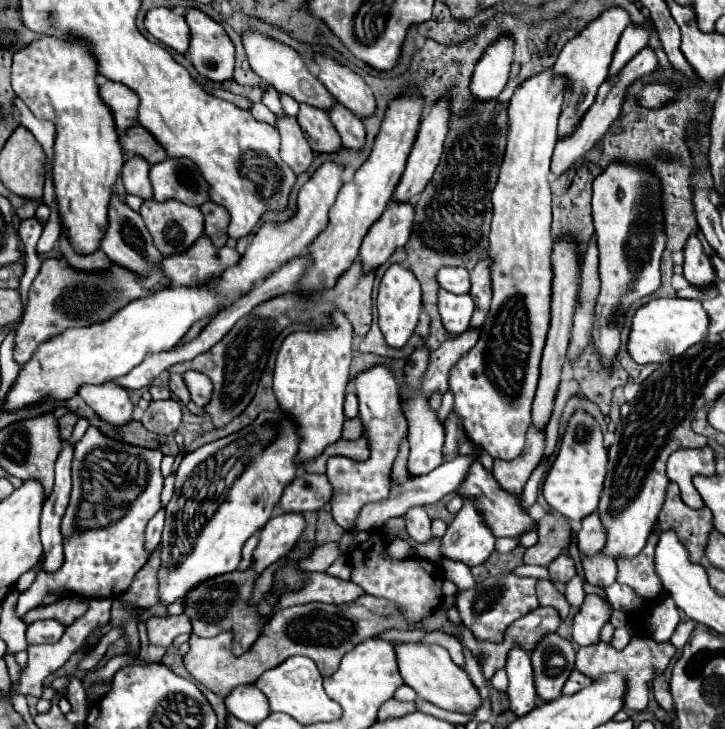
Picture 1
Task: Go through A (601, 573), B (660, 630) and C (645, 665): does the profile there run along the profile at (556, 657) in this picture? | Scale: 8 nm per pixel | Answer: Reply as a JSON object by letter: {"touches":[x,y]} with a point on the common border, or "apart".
{"A":"apart","B":"apart","C":{"touches":[575,660]}}

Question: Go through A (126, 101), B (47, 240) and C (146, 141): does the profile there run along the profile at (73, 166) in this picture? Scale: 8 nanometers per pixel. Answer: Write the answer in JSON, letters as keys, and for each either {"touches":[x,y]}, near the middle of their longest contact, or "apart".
{"A":{"touches":[105,104]},"B":{"touches":[59,217]},"C":{"touches":[120,142]}}

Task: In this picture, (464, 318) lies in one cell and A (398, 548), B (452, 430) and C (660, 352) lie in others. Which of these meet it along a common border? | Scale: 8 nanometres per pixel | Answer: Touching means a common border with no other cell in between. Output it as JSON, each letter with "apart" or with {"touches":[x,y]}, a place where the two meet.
{"A":"apart","B":"apart","C":"apart"}

